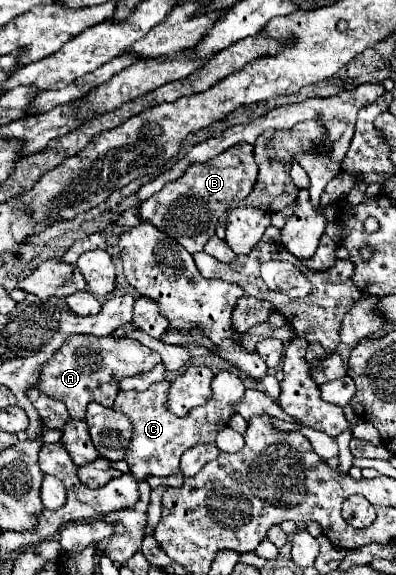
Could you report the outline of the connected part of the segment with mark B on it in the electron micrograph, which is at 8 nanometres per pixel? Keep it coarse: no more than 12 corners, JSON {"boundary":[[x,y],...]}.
{"boundary":[[253,145],[191,163],[139,205],[189,253],[257,179]]}

